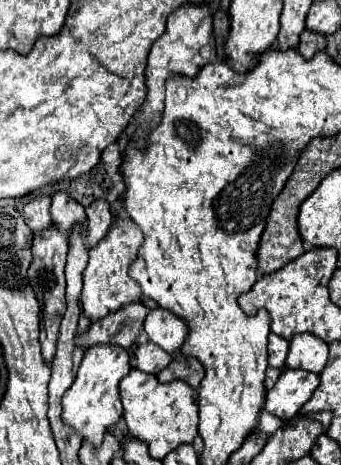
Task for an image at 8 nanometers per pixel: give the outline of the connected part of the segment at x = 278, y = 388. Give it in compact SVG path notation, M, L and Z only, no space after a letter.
M283 369L279 381L267 393L265 409L283 421L289 421L309 401L317 385L317 373L305 373L303 369Z

